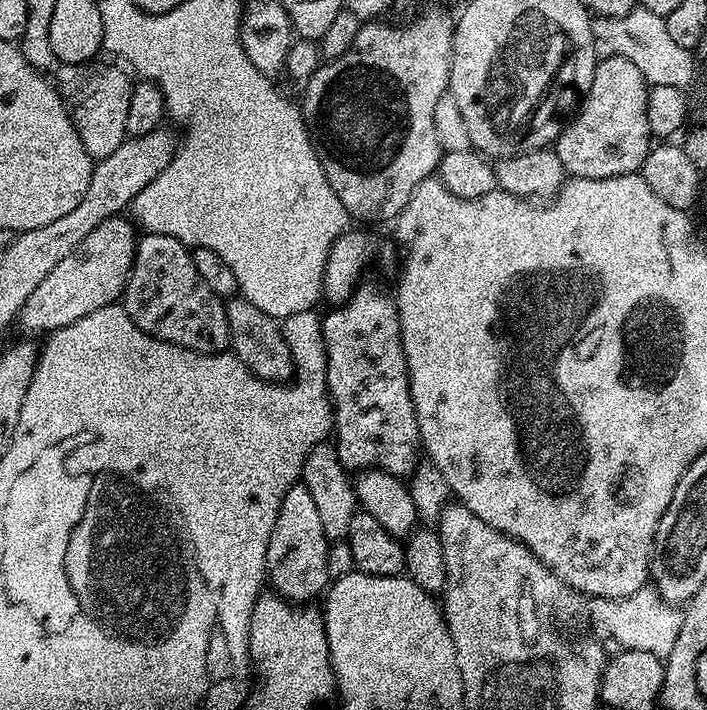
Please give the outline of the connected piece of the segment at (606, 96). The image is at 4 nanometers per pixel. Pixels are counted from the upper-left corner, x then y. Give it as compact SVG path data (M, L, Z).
M605 55L594 70L594 82L582 98L578 111L561 127L554 141L554 150L562 161L565 173L572 178L614 178L631 172L639 173L648 157L650 133L646 122L646 98L650 85L642 78L642 70L621 56Z

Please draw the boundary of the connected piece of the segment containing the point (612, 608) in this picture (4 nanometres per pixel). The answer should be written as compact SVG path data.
M652 586L639 588L626 598L591 597L588 600L588 614L592 618L593 625L605 637L613 636L620 643L621 649L646 650L646 654L654 654L661 658L667 658L670 650L674 650L678 630L682 630L684 621L683 611L663 600Z

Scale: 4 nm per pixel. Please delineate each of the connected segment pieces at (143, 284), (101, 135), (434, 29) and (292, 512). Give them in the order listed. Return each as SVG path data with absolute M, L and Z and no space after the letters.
M145 233L136 246L135 261L128 275L127 286L124 288L122 306L126 309L130 320L144 333L190 349L192 352L214 353L225 351L229 347L229 323L223 299L210 290L210 286L200 277L195 269L191 249L176 238L169 235Z
M100 63L60 64L54 72L55 83L78 130L78 138L82 138L82 146L86 146L86 154L90 154L93 161L114 154L114 150L118 150L128 136L126 118L130 114L134 87L133 81L128 81L129 73L123 67L120 69L112 64Z
M424 12L413 24L405 28L395 28L388 22L364 22L358 30L358 38L336 60L321 63L316 73L303 85L304 104L302 103L302 115L304 123L308 126L308 134L312 137L312 145L315 146L317 154L326 174L326 182L330 182L330 190L338 194L338 202L348 211L353 221L365 220L368 224L376 224L379 220L395 221L396 217L410 202L414 190L424 180L429 179L439 169L442 149L438 140L438 130L434 128L434 108L438 106L438 98L442 98L448 92L450 82L450 66L452 65L452 51L454 50L454 34L456 33L456 21L453 13L448 12Z
M298 482L288 491L286 498L282 498L282 506L278 510L278 518L274 522L266 550L266 576L270 584L276 587L273 588L275 595L282 596L289 602L315 601L312 599L316 595L319 597L330 584L328 547L330 541L322 530L322 517L314 506L314 498L310 498L310 490L306 490L306 486Z

